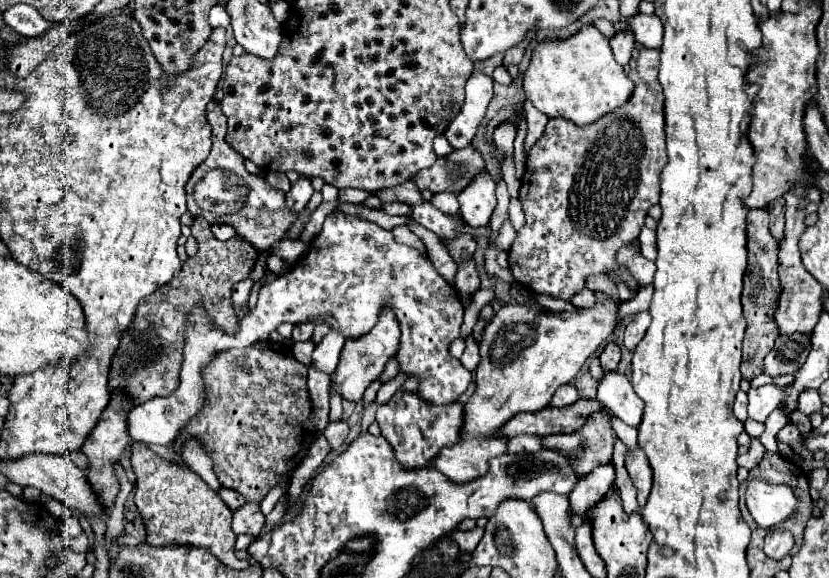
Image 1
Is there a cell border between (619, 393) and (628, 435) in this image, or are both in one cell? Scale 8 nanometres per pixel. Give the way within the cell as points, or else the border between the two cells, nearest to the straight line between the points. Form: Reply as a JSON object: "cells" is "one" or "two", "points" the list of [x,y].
{"cells":"two","points":[[610,415],[616,416],[617,418],[620,418],[623,422],[625,422],[625,424],[637,428]]}

